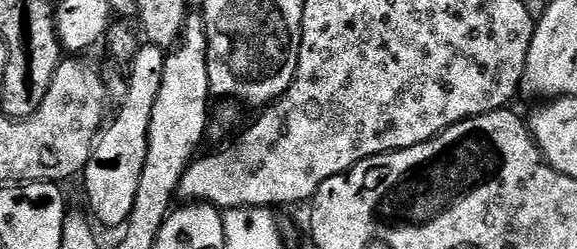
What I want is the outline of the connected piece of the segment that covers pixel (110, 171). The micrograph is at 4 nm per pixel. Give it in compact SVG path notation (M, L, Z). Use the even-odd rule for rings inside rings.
M148 45L142 46L133 56L133 76L129 79L125 104L122 105L117 120L100 132L97 142L93 145L93 156L84 169L85 195L89 198L90 207L88 210L92 218L105 227L124 228L131 217L131 209L135 209L135 193L139 190L139 177L143 177L143 161L147 161L151 109L155 109L159 85L163 85L165 57L166 52L162 48Z

